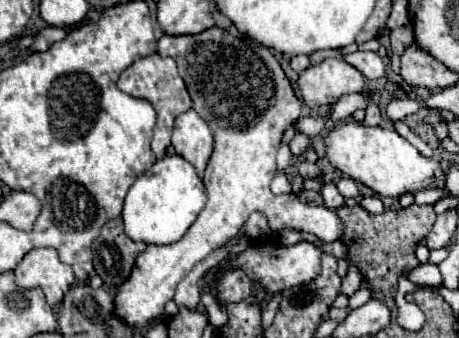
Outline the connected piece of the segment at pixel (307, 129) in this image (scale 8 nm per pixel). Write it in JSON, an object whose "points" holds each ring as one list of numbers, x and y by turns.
{"points":[[301,117,293,127,295,127,299,133,303,133,303,135,315,137,315,135,319,135,321,129,323,129,323,119,319,119,319,117]]}

